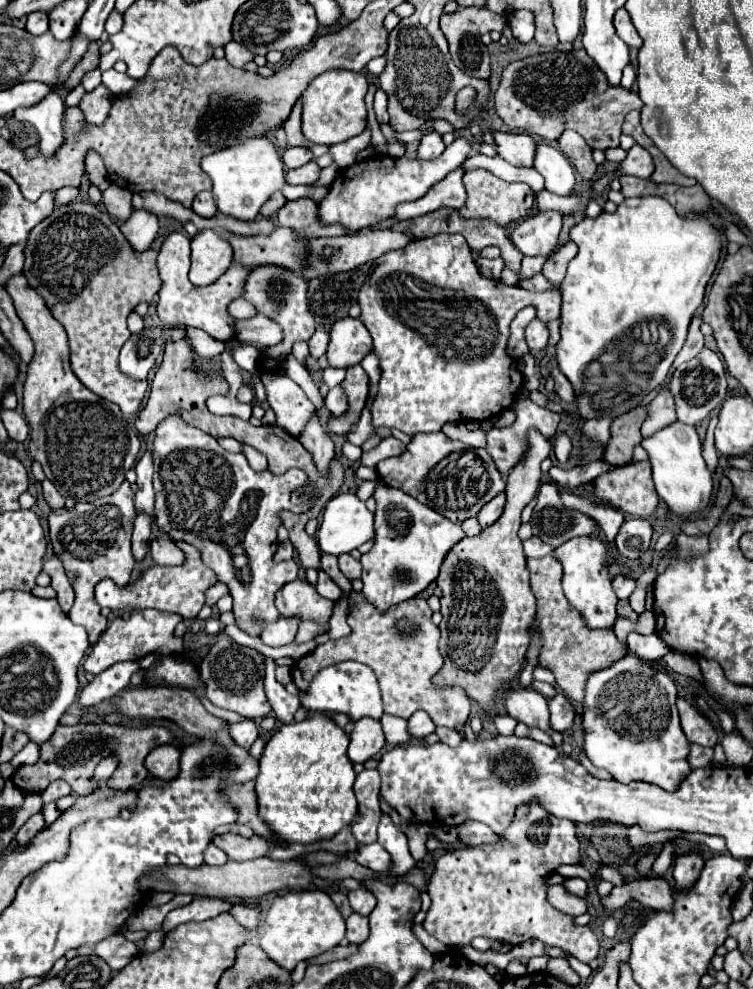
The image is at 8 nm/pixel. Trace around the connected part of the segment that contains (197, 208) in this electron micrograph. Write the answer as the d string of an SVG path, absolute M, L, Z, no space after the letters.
M201 191L195 201L193 201L193 207L191 207L197 215L201 217L213 217L217 213L217 205L215 205L215 199L213 199L213 193L211 191Z

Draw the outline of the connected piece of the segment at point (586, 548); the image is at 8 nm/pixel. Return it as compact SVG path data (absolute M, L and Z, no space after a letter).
M573 537L571 541L565 541L565 545L559 545L553 555L563 565L563 591L571 607L581 613L591 629L611 629L613 621L617 619L617 595L613 591L613 579L617 575L631 577L633 571L613 559L607 545L599 537Z

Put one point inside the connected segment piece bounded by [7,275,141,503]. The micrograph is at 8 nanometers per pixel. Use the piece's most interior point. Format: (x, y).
(85, 446)

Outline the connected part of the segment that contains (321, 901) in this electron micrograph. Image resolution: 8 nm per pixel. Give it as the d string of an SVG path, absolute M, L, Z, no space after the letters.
M321 889L287 891L273 899L261 929L261 949L283 969L293 969L299 961L317 957L323 951L333 949L345 937L345 919L337 911L331 897Z

